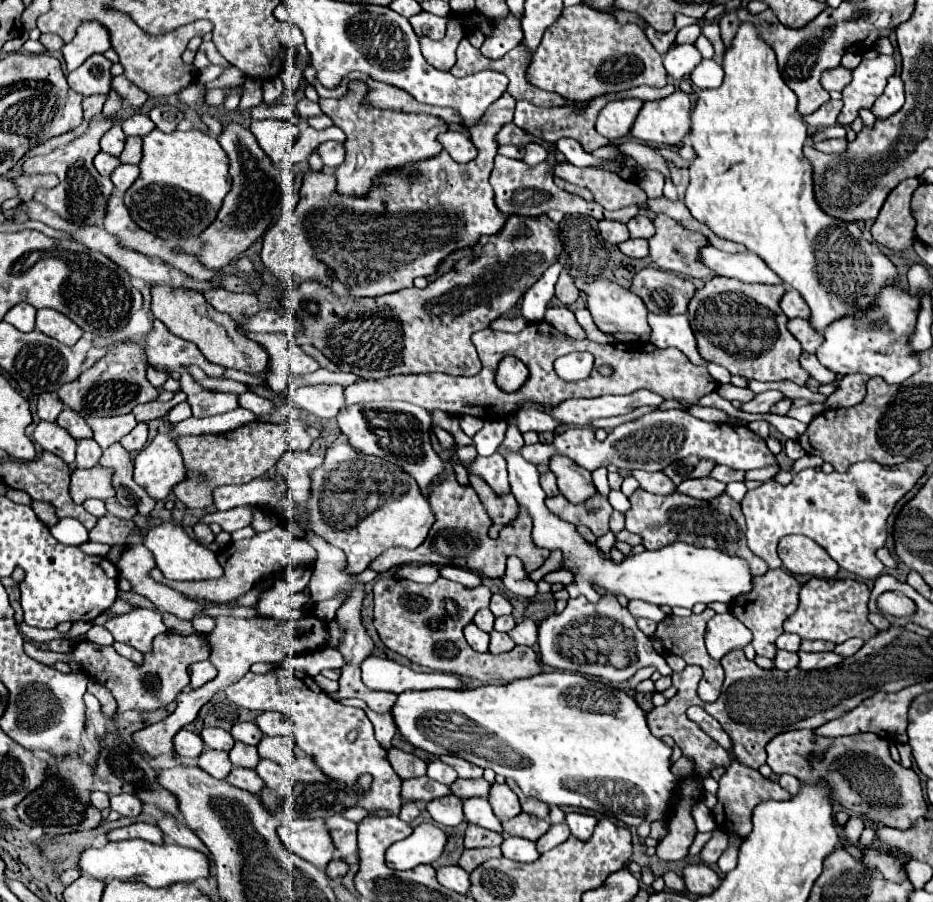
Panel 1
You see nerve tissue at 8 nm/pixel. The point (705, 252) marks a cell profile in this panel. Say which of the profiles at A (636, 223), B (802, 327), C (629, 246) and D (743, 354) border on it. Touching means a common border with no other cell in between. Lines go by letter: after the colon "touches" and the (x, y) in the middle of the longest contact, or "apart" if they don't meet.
A: apart
B: apart
C: apart
D: touches (747, 282)

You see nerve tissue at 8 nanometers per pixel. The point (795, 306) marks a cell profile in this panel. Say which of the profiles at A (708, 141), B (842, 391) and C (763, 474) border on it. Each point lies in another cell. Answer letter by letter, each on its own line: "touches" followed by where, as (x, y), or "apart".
A: touches (802, 298)
B: apart
C: apart

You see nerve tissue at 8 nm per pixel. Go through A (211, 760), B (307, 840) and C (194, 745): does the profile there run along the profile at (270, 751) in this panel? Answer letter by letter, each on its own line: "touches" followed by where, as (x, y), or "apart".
A: apart
B: apart
C: apart

